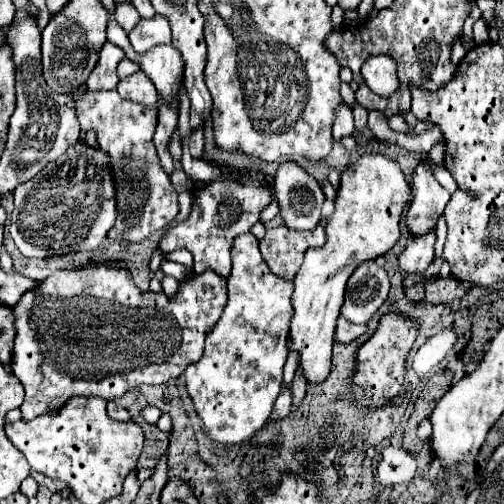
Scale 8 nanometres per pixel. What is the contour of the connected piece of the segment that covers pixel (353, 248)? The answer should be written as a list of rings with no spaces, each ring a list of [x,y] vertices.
[[[364,153],[358,161],[350,163],[340,179],[340,187],[334,199],[334,213],[326,221],[326,243],[322,247],[310,247],[304,255],[302,267],[294,277],[294,317],[290,323],[290,337],[292,347],[300,353],[300,367],[310,383],[322,383],[330,371],[330,357],[332,357],[332,343],[334,343],[334,329],[336,319],[340,315],[340,307],[344,303],[344,287],[348,277],[354,269],[368,259],[376,259],[390,251],[400,239],[400,217],[410,199],[410,185],[400,169],[400,163],[394,159],[384,157],[382,153]]]

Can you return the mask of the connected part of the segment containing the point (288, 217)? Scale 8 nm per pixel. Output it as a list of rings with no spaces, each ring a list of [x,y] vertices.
[[[286,161],[278,167],[274,193],[280,205],[280,215],[290,229],[314,229],[318,225],[324,193],[320,183],[310,179],[308,171],[298,163]]]

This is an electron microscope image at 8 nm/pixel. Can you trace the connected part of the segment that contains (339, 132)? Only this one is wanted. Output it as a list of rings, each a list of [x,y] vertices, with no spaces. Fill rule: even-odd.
[[[340,103],[336,107],[336,119],[332,125],[332,135],[334,135],[334,139],[340,139],[344,135],[352,135],[352,131],[354,131],[352,109],[346,103]]]

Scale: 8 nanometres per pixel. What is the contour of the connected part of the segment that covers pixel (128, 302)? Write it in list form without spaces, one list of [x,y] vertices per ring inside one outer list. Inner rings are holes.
[[[86,267],[80,271],[60,271],[44,279],[34,291],[14,307],[16,313],[16,345],[12,357],[12,373],[24,385],[26,399],[22,403],[22,419],[30,421],[46,411],[60,409],[70,397],[102,397],[116,399],[128,389],[148,383],[160,385],[178,379],[188,365],[200,361],[208,329],[216,325],[226,305],[226,279],[212,269],[188,275],[180,281],[176,297],[164,293],[140,291],[134,281],[118,267]]]

